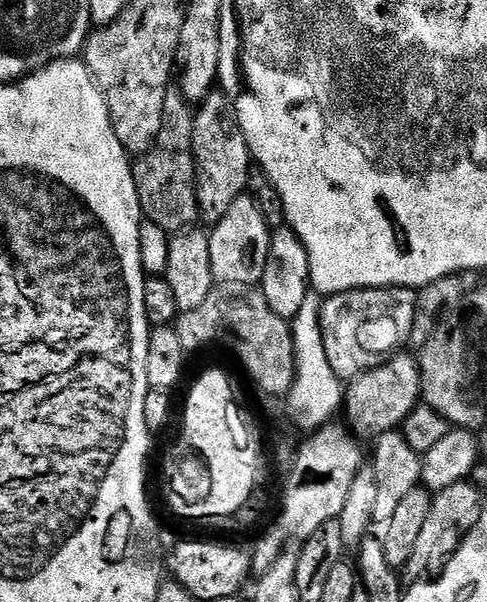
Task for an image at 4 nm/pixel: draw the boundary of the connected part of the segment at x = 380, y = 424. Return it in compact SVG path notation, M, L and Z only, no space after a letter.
M413 354L397 355L382 365L355 376L347 386L344 395L344 413L348 415L354 430L371 437L393 432L419 404L422 382L418 360Z

